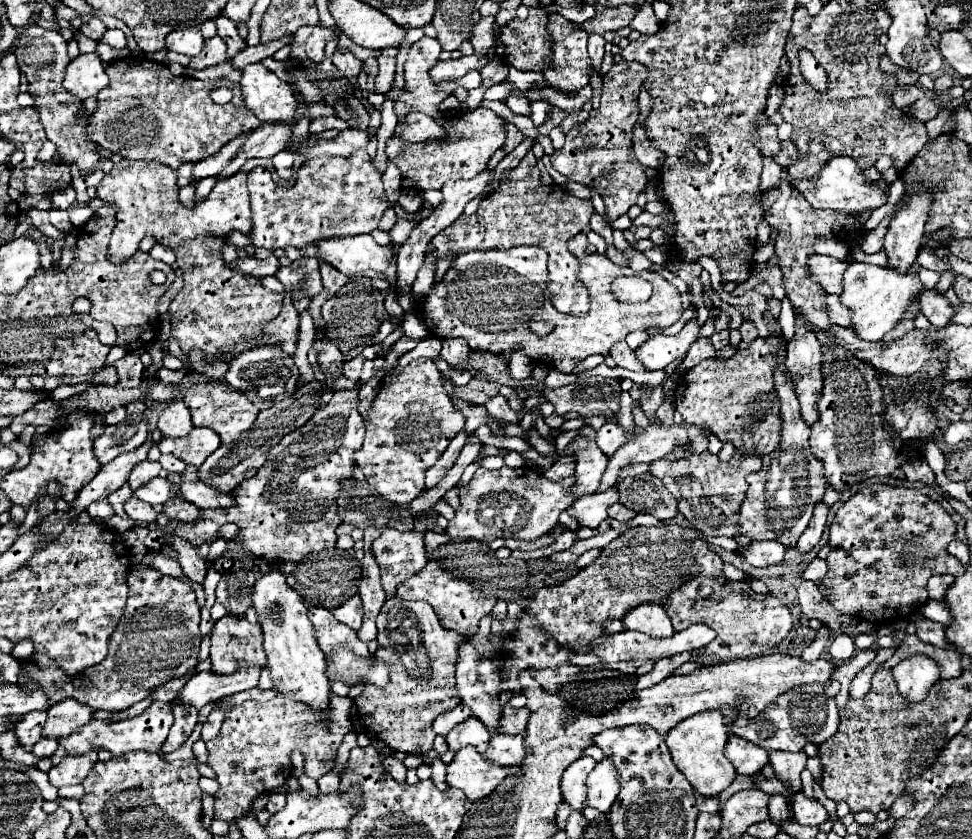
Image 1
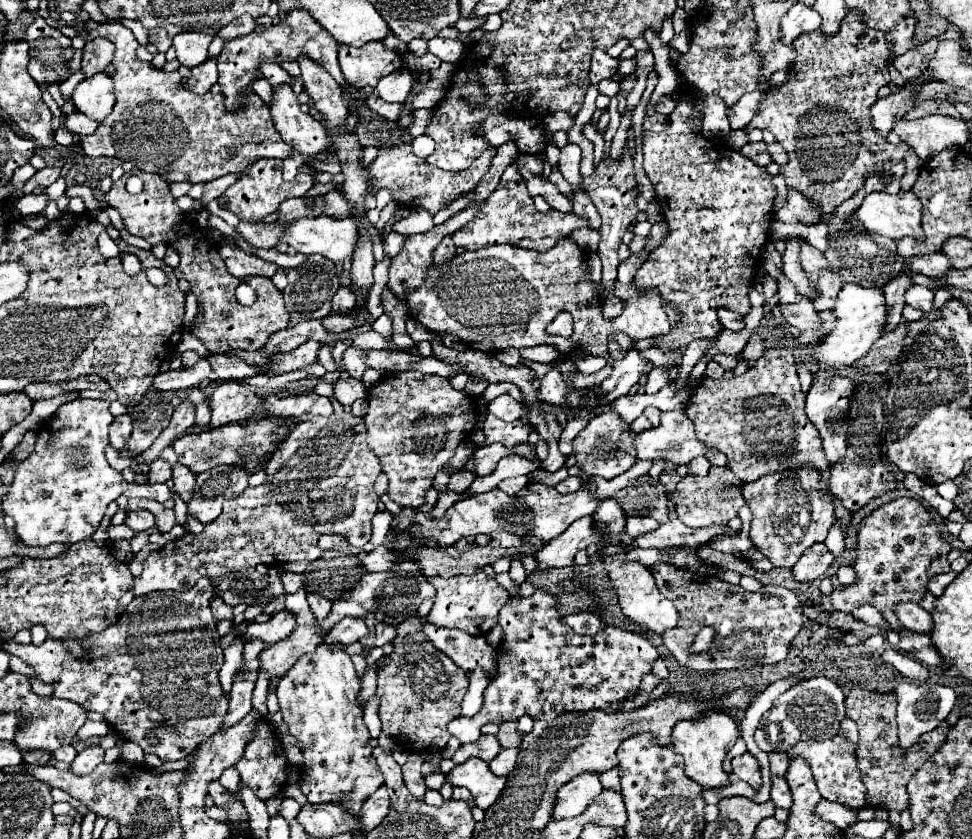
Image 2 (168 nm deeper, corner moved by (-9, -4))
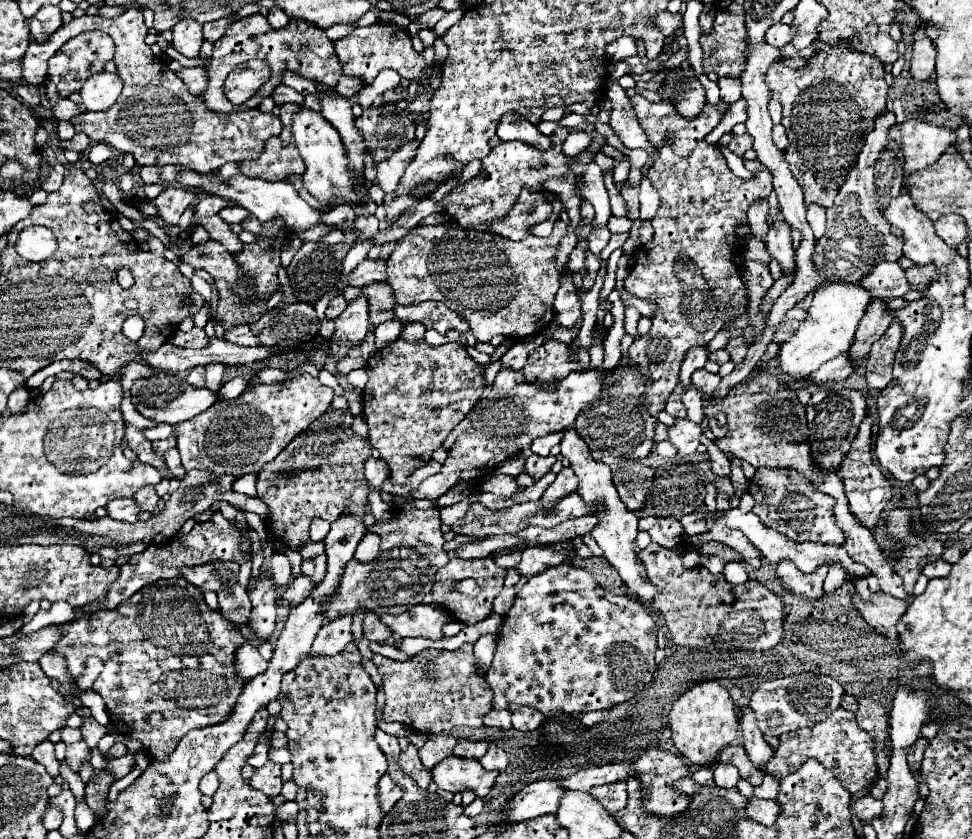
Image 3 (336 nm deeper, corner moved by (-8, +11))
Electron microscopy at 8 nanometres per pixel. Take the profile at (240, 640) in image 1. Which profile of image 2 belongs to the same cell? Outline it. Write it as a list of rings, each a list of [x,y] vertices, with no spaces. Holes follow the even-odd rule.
[[[278,611],[268,623],[248,623],[246,629],[238,635],[244,643],[248,643],[250,639],[262,639],[262,643],[266,645],[274,645],[282,639],[286,639],[296,627],[296,619],[294,613],[290,611]]]

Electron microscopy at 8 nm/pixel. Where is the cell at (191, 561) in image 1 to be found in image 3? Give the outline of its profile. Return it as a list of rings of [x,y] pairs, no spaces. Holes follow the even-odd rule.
[[[239,584],[225,586],[217,592],[219,596],[219,612],[229,618],[233,624],[249,624],[249,612],[251,612],[251,600],[247,596],[247,590]]]

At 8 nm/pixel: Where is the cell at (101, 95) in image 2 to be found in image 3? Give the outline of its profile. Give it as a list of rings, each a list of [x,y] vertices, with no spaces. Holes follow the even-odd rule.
[[[95,74],[91,76],[81,90],[83,96],[83,104],[87,106],[87,110],[107,110],[111,108],[111,104],[117,102],[119,94],[121,94],[123,82],[117,74]]]

